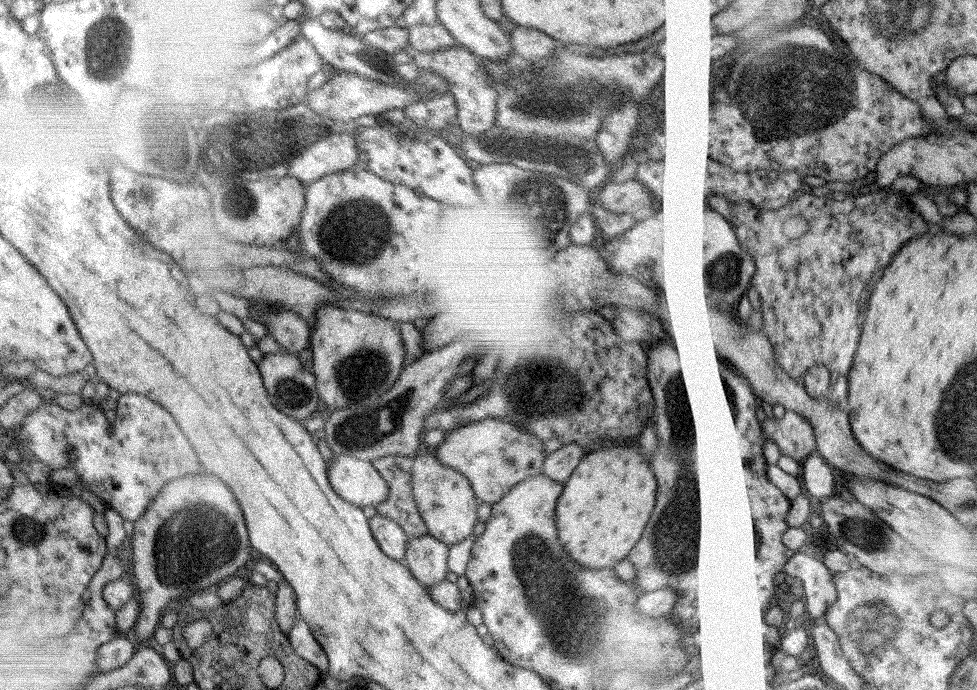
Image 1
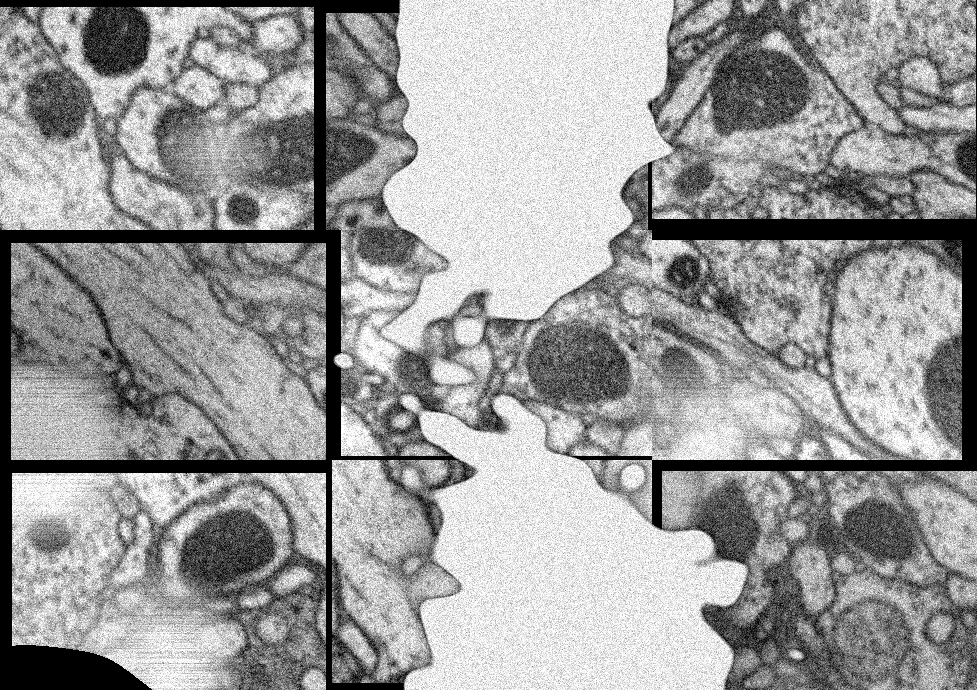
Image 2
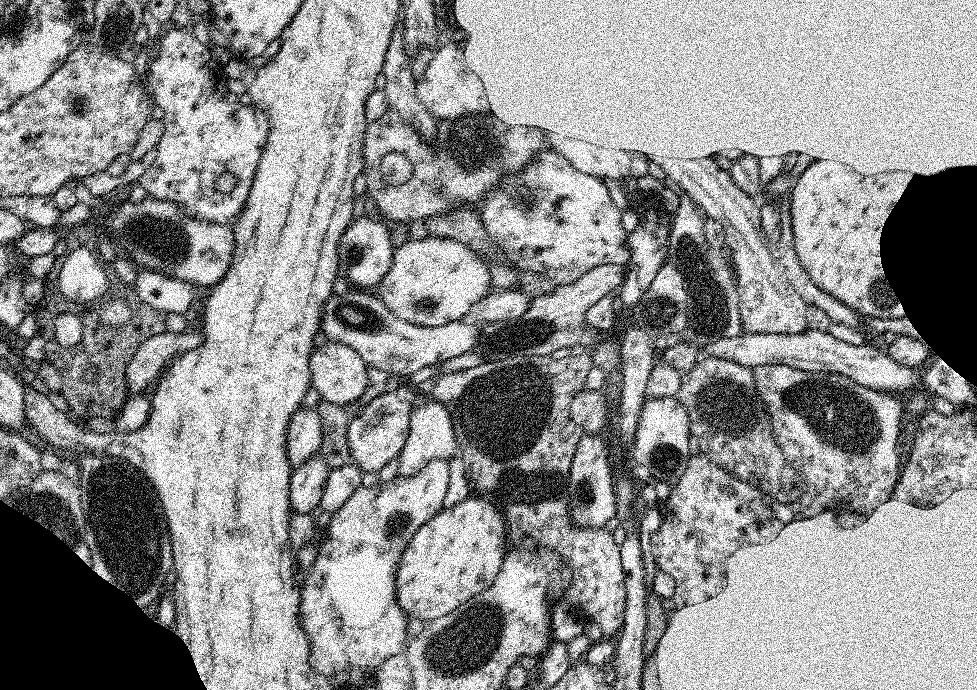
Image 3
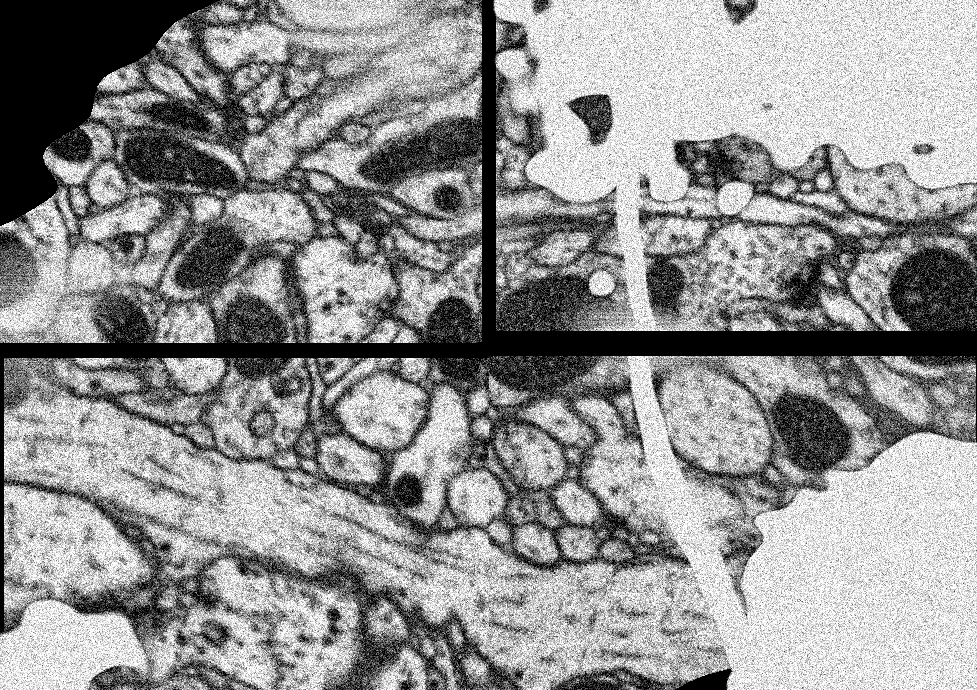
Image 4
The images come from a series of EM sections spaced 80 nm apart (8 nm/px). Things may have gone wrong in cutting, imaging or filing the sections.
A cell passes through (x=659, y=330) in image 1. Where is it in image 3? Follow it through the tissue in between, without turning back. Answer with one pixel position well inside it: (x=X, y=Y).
(x=588, y=408)

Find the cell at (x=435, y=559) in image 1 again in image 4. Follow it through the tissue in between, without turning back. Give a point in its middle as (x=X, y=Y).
(x=581, y=543)

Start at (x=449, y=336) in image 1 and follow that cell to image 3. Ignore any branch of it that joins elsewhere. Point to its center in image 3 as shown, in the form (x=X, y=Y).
(x=506, y=307)

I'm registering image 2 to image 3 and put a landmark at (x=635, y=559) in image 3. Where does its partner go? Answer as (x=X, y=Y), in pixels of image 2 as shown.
(x=755, y=365)

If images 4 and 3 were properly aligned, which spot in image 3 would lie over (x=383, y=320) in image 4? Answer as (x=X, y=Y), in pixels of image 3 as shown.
(x=535, y=275)

